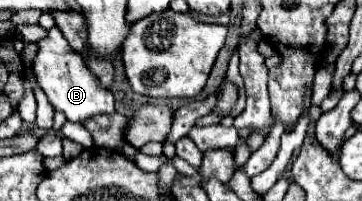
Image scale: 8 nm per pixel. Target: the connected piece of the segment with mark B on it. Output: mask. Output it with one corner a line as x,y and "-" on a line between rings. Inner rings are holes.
53,26
49,30
49,36
37,44
39,44
39,52
31,66
35,70
41,90
47,94
47,98
55,110
61,110
67,116
67,120
79,122
79,124
91,120
97,114
115,112
113,94
97,84
97,78
87,70
83,56
73,52
73,48
67,44
67,40
63,38
63,34
57,26

